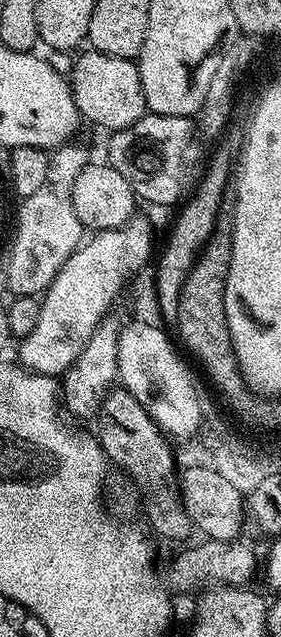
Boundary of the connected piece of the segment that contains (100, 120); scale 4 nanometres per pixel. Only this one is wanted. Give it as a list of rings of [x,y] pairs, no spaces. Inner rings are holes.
[[[92,50],[82,51],[81,54],[73,64],[71,87],[73,101],[82,121],[89,123],[90,120],[91,123],[106,128],[106,133],[109,134],[130,128],[139,122],[139,118],[146,115],[147,109],[136,63]]]

